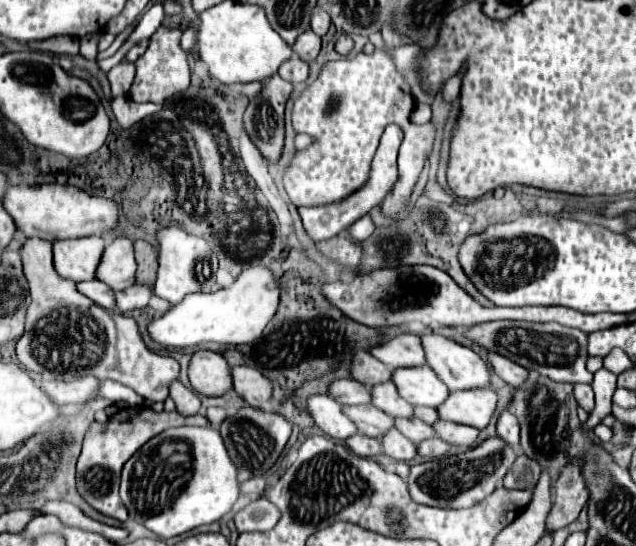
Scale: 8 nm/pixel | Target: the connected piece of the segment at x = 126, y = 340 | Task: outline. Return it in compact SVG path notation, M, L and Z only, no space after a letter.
M27 238L21 248L23 272L29 280L31 304L27 308L25 334L17 342L19 364L43 378L75 380L83 376L109 378L133 388L139 396L164 402L169 386L179 378L179 364L171 356L159 356L147 350L139 334L133 334L135 320L93 304L77 292L73 280L65 280L53 266L53 244Z

